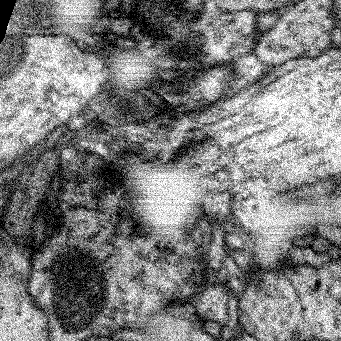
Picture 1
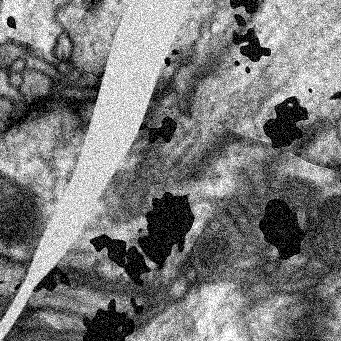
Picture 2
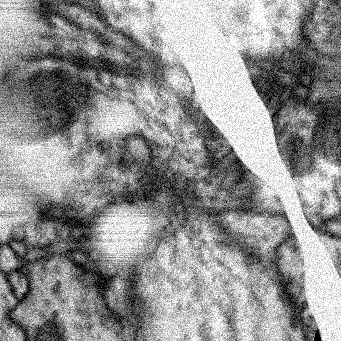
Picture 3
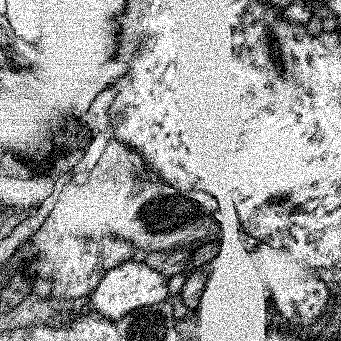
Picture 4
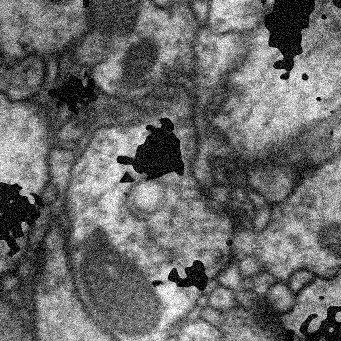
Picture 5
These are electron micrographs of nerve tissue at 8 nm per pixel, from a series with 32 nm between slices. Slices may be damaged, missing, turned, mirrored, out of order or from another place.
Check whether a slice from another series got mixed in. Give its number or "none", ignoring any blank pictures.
4

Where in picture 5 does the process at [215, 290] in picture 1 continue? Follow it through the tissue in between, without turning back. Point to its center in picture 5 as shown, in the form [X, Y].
[248, 267]

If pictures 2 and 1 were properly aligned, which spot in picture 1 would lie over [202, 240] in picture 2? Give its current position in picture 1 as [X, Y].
[122, 121]

